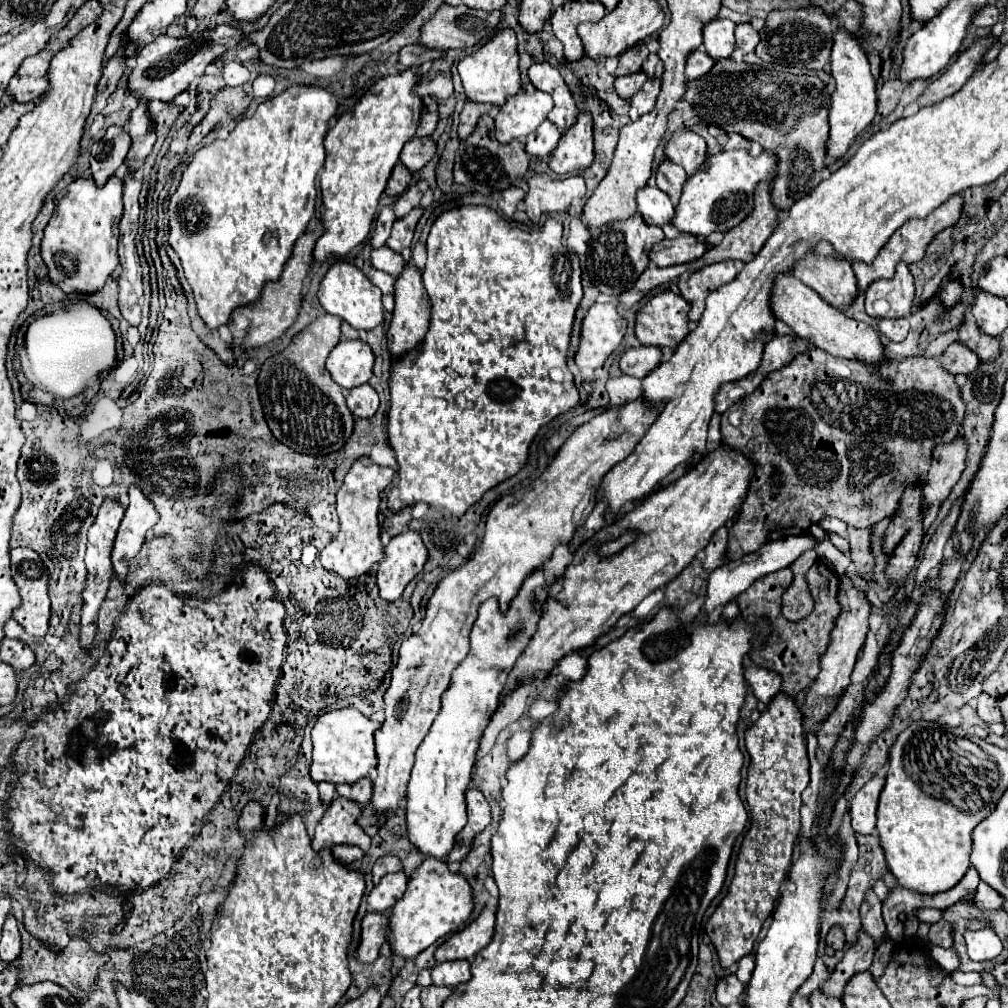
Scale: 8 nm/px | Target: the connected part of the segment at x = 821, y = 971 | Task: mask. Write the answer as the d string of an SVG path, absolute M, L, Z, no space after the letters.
M820 957L816 959L816 965L814 965L814 971L812 971L812 975L810 975L810 979L806 979L806 983L798 989L798 995L800 997L810 997L812 995L812 991L816 991L826 979L828 979L828 969L826 969L826 965Z

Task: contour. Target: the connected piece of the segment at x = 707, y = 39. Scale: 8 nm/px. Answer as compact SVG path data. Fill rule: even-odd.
M712 19L702 27L702 43L712 59L726 59L734 51L734 27L728 19Z

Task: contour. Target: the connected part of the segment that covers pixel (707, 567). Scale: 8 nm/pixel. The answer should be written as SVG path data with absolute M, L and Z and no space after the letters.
M720 527L712 535L708 547L704 549L704 561L702 561L704 571L710 573L710 571L714 571L718 567L718 561L726 561L726 539L728 539L726 527Z

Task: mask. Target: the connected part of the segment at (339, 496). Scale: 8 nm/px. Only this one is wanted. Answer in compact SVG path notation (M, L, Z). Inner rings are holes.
M358 457L344 477L342 487L336 493L336 513L340 517L340 531L332 541L320 551L320 563L324 569L344 577L354 579L370 571L370 567L384 557L384 547L380 541L380 493L390 487L394 479L392 467L380 467L370 457Z

